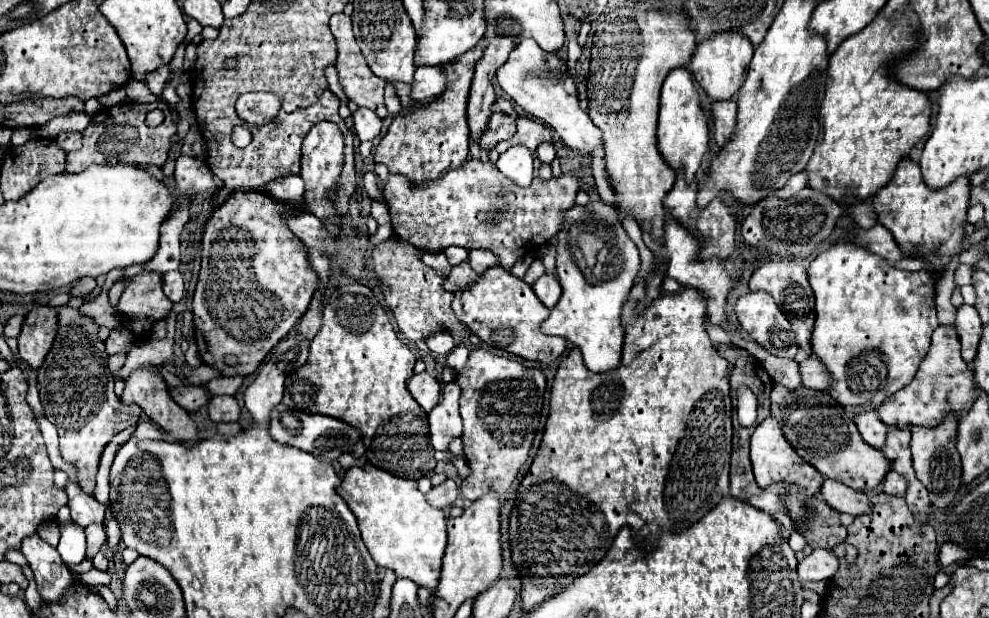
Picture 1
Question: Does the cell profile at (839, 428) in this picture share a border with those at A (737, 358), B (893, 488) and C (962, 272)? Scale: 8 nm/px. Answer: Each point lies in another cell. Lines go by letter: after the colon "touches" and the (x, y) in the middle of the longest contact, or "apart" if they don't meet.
A: touches (770, 399)
B: touches (883, 479)
C: apart

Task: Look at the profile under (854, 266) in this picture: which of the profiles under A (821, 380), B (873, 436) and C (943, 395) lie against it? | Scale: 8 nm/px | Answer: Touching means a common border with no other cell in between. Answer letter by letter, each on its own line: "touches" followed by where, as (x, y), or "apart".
A: touches (825, 366)
B: touches (866, 411)
C: touches (915, 373)

